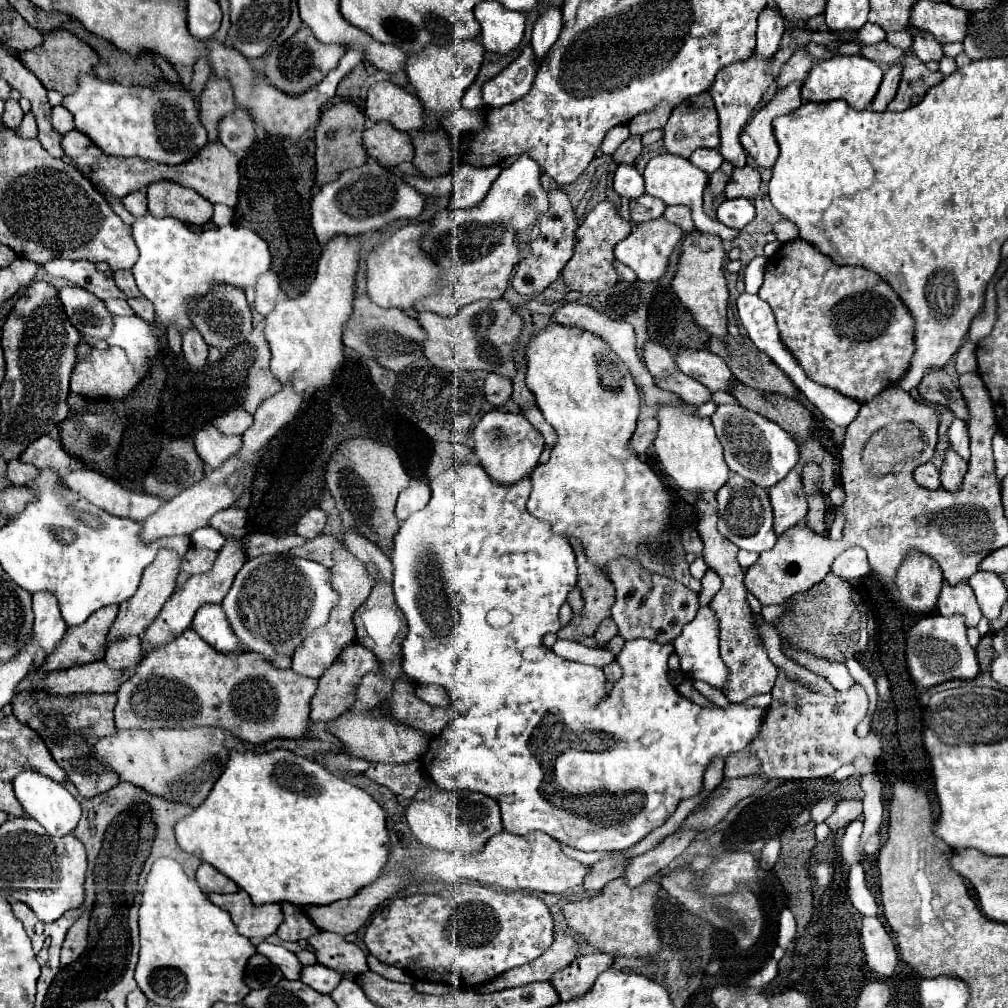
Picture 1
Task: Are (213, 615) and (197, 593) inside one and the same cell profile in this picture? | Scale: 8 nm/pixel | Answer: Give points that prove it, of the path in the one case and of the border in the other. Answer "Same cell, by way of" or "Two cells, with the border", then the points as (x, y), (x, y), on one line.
Two cells, with the border (191, 627), (192, 620), (194, 619), (196, 612), (202, 606), (204, 606), (204, 604), (221, 604)

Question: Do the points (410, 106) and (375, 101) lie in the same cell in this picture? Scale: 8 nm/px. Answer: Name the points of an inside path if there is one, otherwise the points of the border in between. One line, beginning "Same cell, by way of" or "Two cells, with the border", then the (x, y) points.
Same cell, by way of (393, 90)

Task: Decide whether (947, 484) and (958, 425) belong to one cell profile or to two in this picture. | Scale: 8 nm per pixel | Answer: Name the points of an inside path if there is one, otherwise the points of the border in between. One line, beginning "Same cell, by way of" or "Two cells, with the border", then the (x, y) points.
Two cells, with the border (949, 447), (952, 447), (962, 458), (964, 458), (964, 460), (968, 461)

